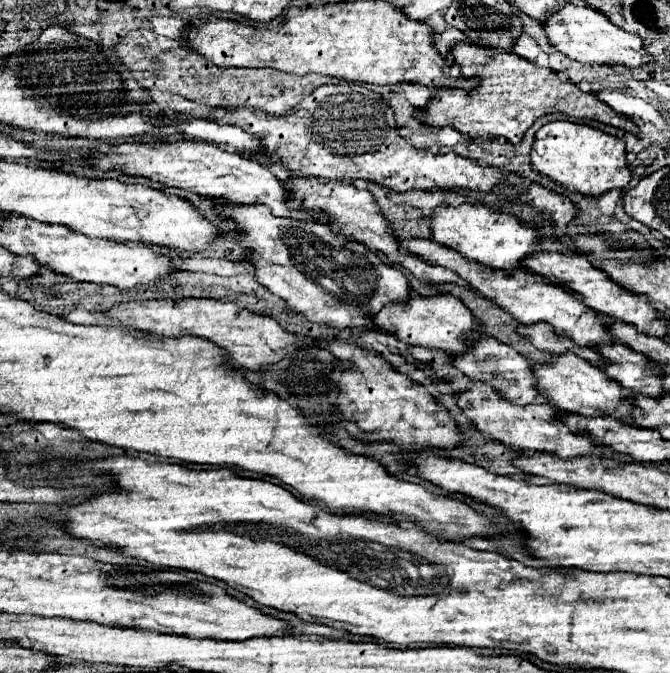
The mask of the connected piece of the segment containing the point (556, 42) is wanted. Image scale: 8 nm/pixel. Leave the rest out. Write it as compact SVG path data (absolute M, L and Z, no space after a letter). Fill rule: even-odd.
M566 4L554 8L550 14L552 18L544 22L548 40L556 50L572 60L584 64L624 64L626 68L640 68L652 62L652 56L646 52L640 36L614 26L600 10L594 10L590 6Z

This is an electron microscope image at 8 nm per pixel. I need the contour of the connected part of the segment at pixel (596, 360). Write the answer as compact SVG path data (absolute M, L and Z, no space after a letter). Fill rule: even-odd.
M540 322L536 326L520 326L518 328L518 334L522 336L528 336L528 340L538 348L538 350L544 350L544 352L550 352L552 356L558 356L558 354L576 354L576 356L584 356L590 364L594 366L602 366L602 358L600 354L588 350L588 348L582 348L582 346L576 346L572 340L568 338L560 338L558 334L554 334L552 326Z

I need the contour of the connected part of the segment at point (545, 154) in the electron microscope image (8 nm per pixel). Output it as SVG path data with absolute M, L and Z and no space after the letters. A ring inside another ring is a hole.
M554 120L544 124L536 134L530 158L532 166L540 174L548 176L560 186L572 186L584 196L598 198L614 188L626 188L630 182L624 140L586 124L576 124L568 120Z

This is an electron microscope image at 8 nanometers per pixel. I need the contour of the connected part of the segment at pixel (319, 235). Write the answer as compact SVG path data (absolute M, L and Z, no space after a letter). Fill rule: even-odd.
M238 206L236 210L224 210L224 216L234 218L238 222L238 230L244 232L240 240L242 246L252 250L250 262L256 268L258 282L266 286L272 294L280 296L290 310L296 310L298 314L306 316L310 322L328 324L336 330L374 328L372 322L374 310L382 310L388 302L406 302L410 298L408 280L398 268L386 266L364 244L340 238L340 234L332 234L328 224L276 218L270 214L266 206Z

